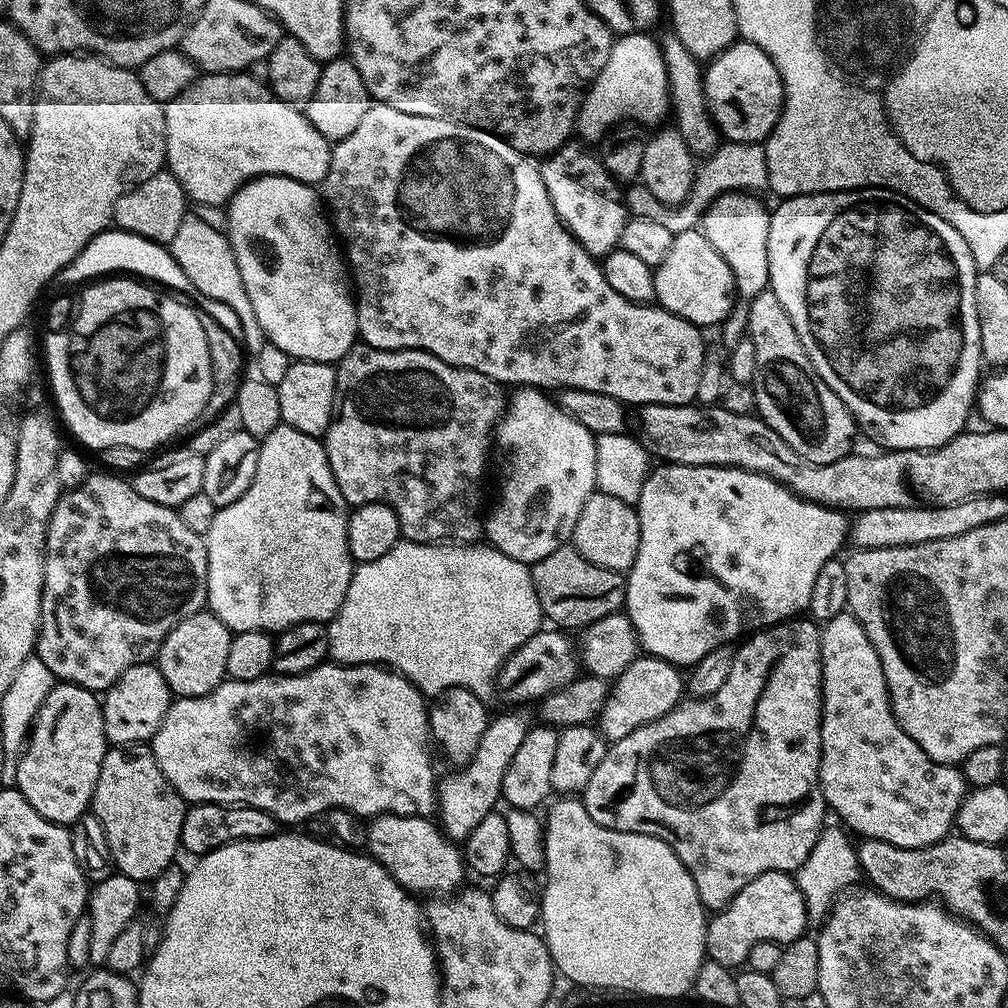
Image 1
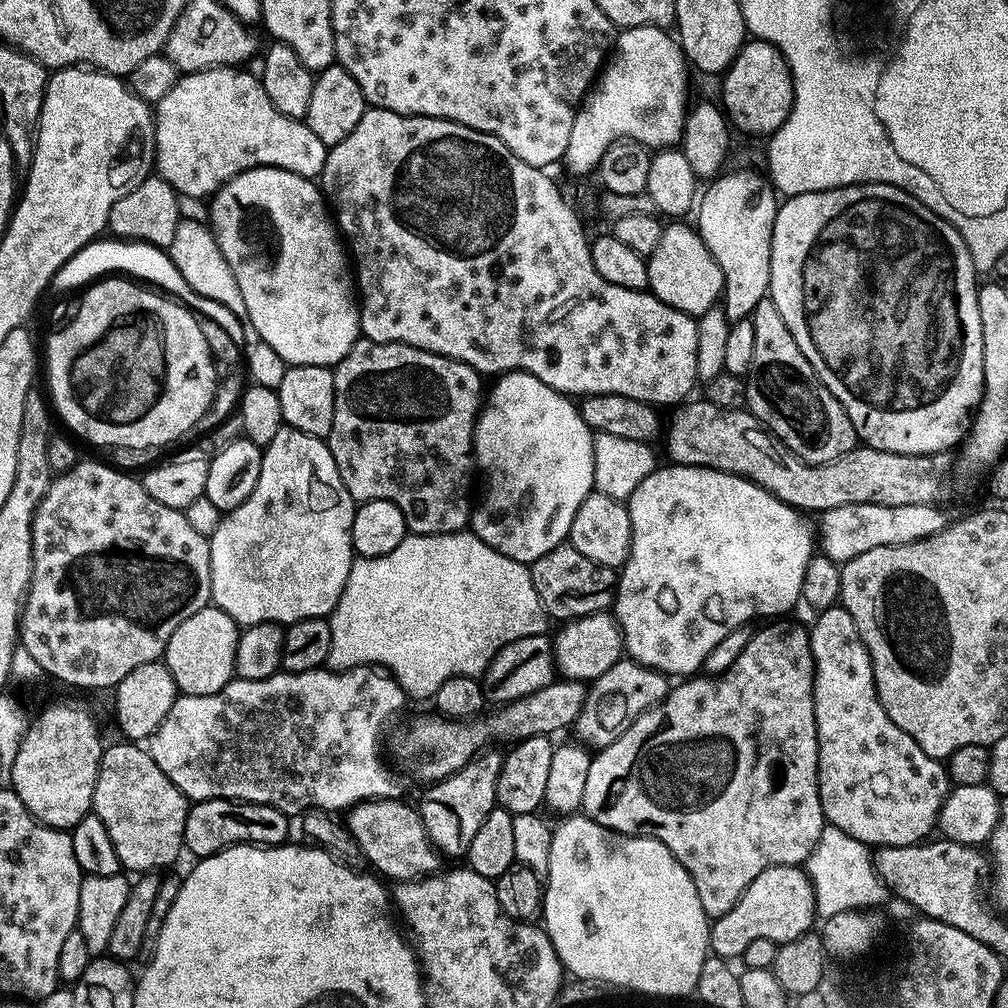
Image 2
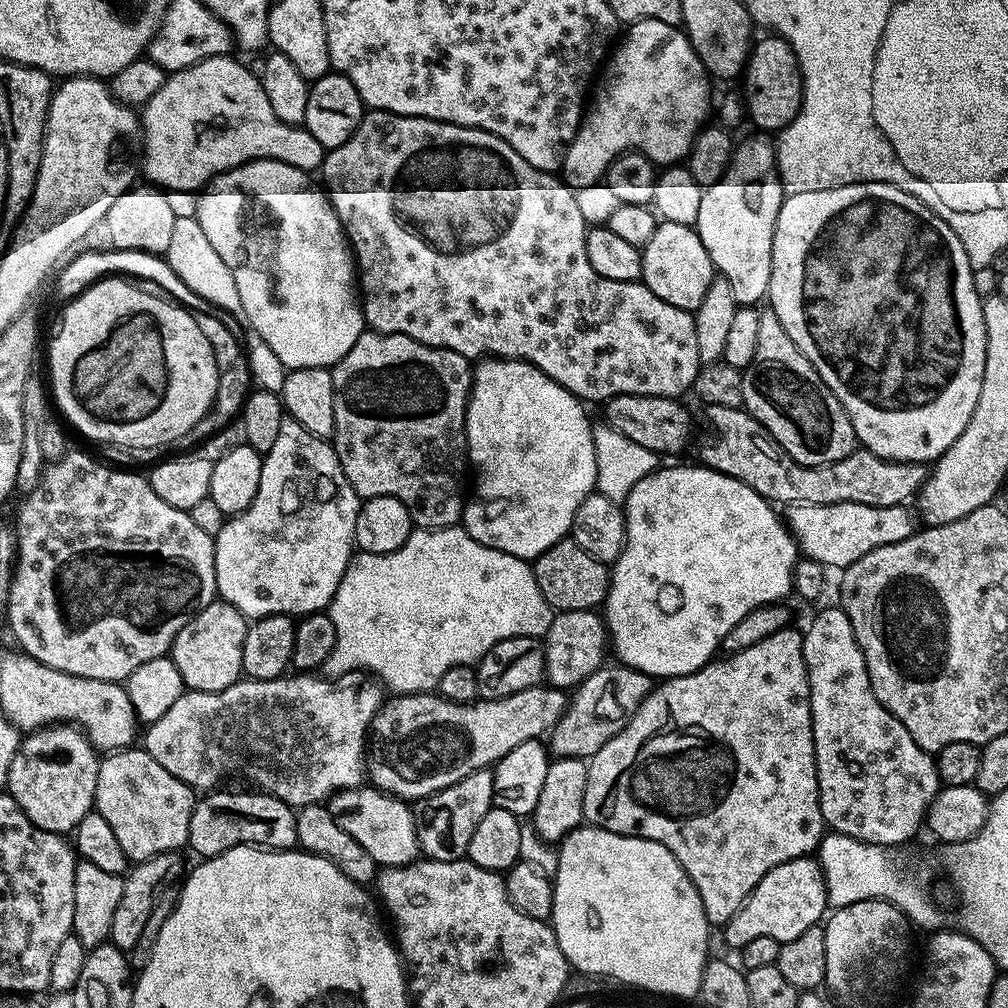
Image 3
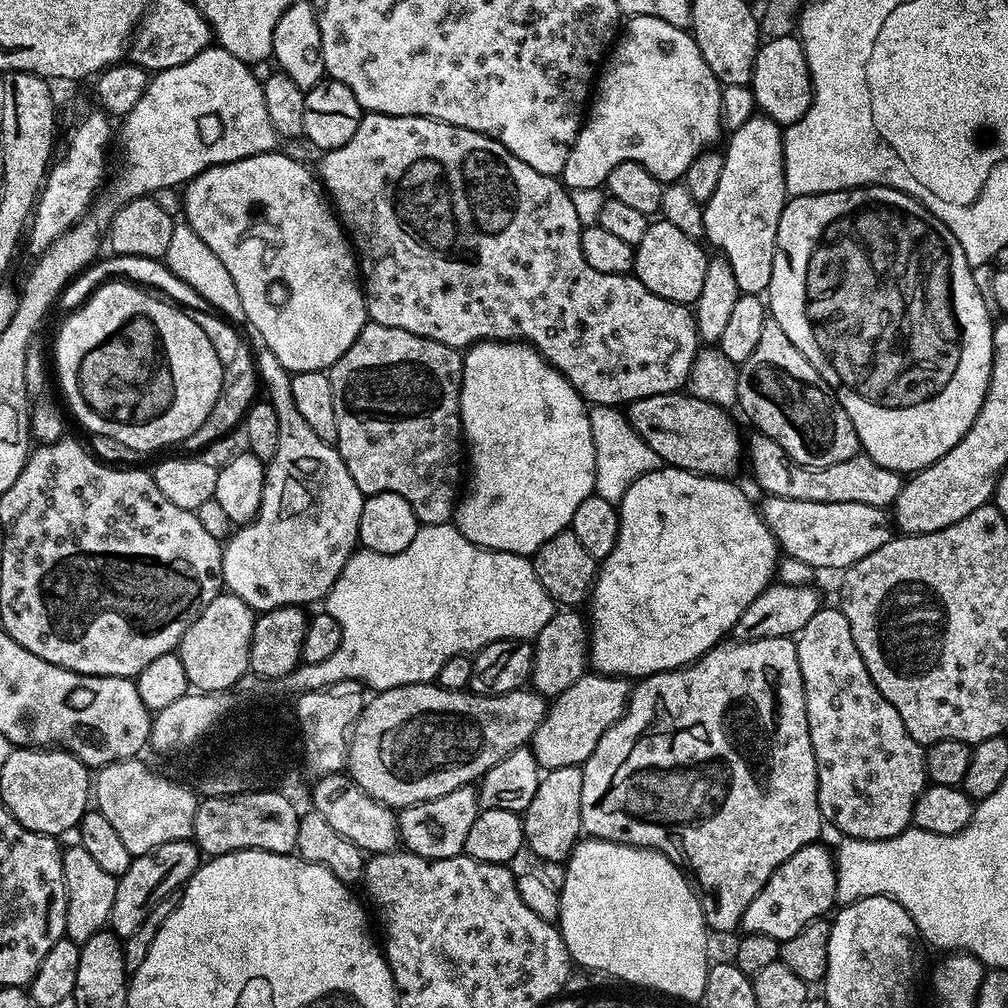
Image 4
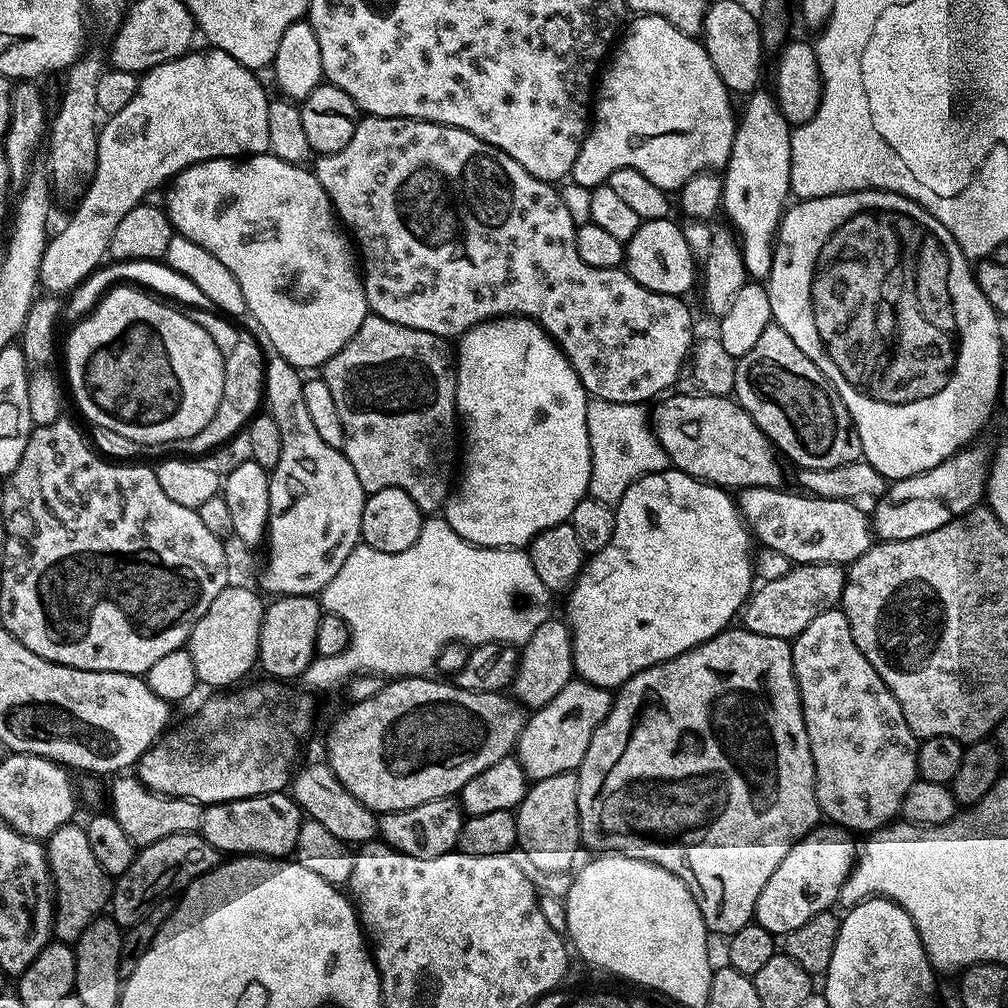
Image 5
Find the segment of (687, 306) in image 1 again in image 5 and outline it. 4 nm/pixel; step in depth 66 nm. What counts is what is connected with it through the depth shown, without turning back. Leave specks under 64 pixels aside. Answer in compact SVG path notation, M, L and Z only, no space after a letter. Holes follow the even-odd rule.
M672 218L641 220L637 232L626 243L623 267L630 278L646 286L646 290L683 297L698 280L698 260L692 255L694 249L684 237L684 228L676 225Z

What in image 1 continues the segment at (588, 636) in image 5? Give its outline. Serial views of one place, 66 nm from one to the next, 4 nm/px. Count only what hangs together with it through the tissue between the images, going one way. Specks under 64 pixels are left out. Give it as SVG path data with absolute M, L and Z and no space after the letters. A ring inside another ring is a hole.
M661 463L658 466L656 490L642 490L640 501L634 507L640 527L640 541L638 554L626 573L628 585L623 611L634 626L641 649L647 655L657 656L677 666L694 665L706 658L710 650L723 644L732 644L735 636L743 637L749 630L768 628L803 613L810 602L810 594L814 594L814 581L818 578L818 570L822 570L828 560L837 559L839 552L836 551L843 546L844 540L846 544L846 537L850 532L850 520L843 511L802 500L786 486L757 472L747 472L741 468L691 468L681 464Z

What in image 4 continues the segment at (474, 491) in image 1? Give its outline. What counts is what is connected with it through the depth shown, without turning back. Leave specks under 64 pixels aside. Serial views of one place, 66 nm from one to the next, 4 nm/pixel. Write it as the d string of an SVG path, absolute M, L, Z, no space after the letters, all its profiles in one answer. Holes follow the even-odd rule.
M410 330L400 331L400 400L396 400L396 464L346 464L346 470L350 470L350 478L361 490L361 494L367 498L374 494L389 492L390 494L402 494L406 502L410 502L410 510L420 519L421 525L447 524L456 515L456 502L462 492L460 484L460 460L462 464L462 429L460 427L460 387L462 386L463 355L457 349L446 346L442 342L434 342L434 338L422 338L418 334L410 334Z

